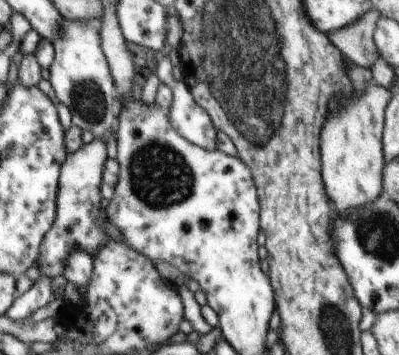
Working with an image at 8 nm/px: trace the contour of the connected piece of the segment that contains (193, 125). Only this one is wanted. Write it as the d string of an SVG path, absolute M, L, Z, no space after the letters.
M165 56L155 71L160 81L168 85L173 93L172 103L168 109L171 123L190 143L203 147L206 151L218 150L218 129L214 127L210 113L198 103L184 80L174 79L172 67L170 59Z

